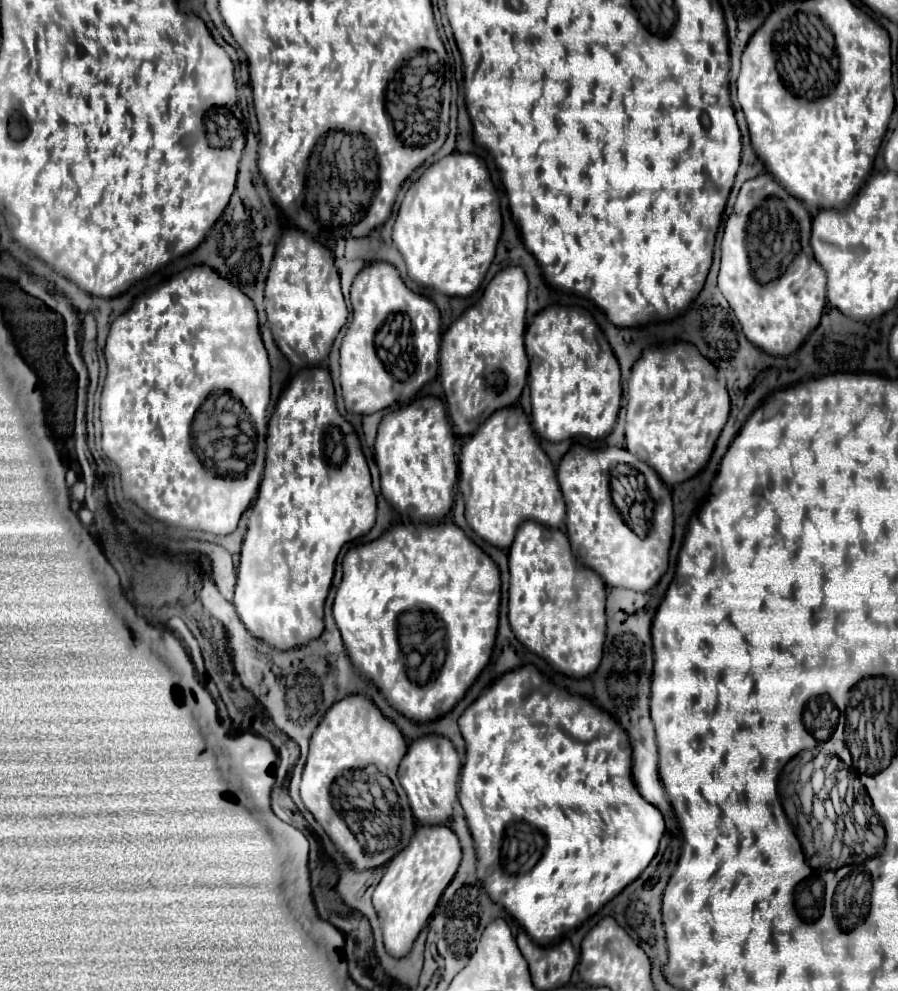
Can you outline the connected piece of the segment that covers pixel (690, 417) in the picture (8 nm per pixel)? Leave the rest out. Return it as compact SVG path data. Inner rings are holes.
M674 342L662 348L646 348L642 356L632 366L632 374L628 380L628 404L626 404L626 448L646 462L650 468L662 476L662 482L674 486L684 482L696 472L700 472L712 450L714 444L728 420L730 412L730 398L726 386L716 380L716 366L706 360L698 348L690 342Z

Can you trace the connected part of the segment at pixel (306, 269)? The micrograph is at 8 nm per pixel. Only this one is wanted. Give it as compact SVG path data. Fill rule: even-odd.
M300 228L284 230L266 280L266 314L276 346L298 368L322 362L340 328L346 324L346 304L332 252Z

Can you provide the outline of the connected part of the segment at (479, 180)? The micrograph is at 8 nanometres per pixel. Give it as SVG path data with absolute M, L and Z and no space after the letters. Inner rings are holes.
M452 152L430 164L408 188L392 240L404 256L408 276L448 296L476 292L496 254L502 230L498 194L486 162L474 154Z

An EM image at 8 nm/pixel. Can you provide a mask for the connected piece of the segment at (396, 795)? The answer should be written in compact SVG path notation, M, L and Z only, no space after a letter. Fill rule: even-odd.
M364 694L338 700L310 738L310 752L300 782L304 806L314 814L334 846L354 868L378 868L410 842L416 822L396 770L406 754L398 726Z

